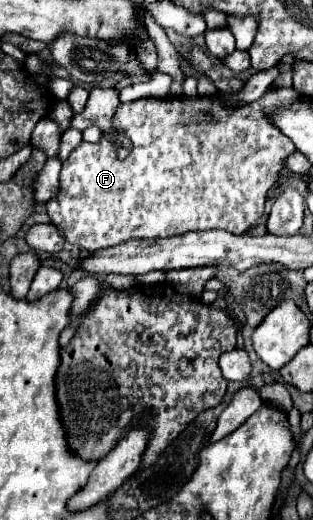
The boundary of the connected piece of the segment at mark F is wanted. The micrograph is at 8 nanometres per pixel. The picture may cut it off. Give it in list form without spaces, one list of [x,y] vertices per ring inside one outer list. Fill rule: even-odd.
[[[269,89],[261,99],[245,107],[225,107],[219,97],[197,99],[137,99],[123,103],[115,117],[115,131],[133,141],[133,149],[125,159],[117,159],[111,135],[99,143],[81,143],[61,169],[61,193],[47,203],[51,221],[61,229],[65,239],[87,251],[97,251],[125,243],[129,239],[173,237],[189,231],[223,229],[243,235],[253,227],[265,207],[267,191],[279,179],[283,161],[295,151],[295,145],[275,125],[267,113],[277,107],[289,107],[295,89]]]

